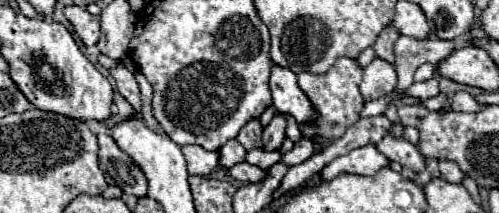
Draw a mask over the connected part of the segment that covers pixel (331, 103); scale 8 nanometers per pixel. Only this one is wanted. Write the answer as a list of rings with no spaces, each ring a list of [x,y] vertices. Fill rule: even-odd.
[[[342,57],[322,75],[308,73],[308,71],[298,75],[300,89],[306,93],[306,97],[310,99],[312,107],[318,113],[316,119],[298,125],[300,131],[302,131],[302,137],[312,139],[312,141],[316,137],[326,137],[332,143],[332,141],[338,141],[342,137],[342,133],[360,119],[360,111],[364,107],[364,97],[362,97],[362,93],[358,89],[360,81],[362,81],[362,73],[364,73],[364,69],[358,65],[356,59]]]

